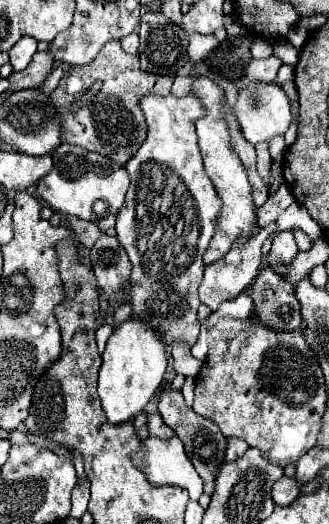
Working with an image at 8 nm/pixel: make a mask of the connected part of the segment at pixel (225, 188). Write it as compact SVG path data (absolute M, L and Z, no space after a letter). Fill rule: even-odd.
M195 77L191 93L195 97L199 97L203 107L207 109L205 117L197 121L197 137L199 137L205 171L223 201L223 211L219 213L215 235L209 243L209 249L203 255L203 263L209 265L209 263L219 261L219 257L225 257L227 249L231 249L231 245L235 241L243 241L243 237L255 237L255 233L259 233L259 225L257 225L257 207L253 203L247 171L245 171L243 163L239 161L239 157L233 153L231 143L229 143L229 131L227 131L227 123L223 119L223 109L221 109L225 93L209 77Z

